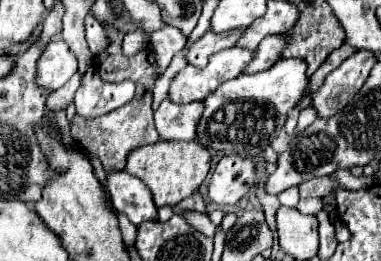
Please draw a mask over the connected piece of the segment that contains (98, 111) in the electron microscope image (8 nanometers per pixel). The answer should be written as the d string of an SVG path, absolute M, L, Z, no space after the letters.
M88 67L82 85L78 87L74 95L74 105L78 115L84 117L100 117L112 109L122 107L128 103L134 95L134 83L132 81L118 81L108 83L102 81L100 75L96 75L94 67Z

